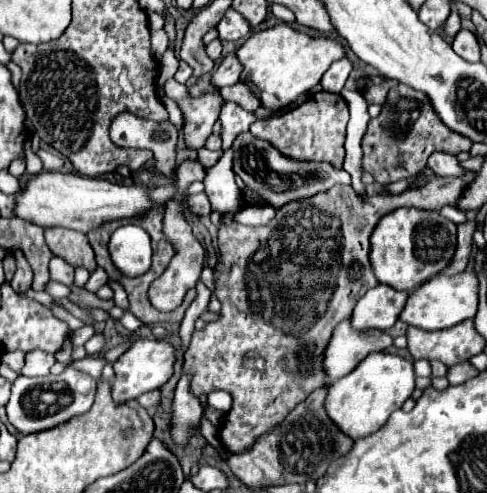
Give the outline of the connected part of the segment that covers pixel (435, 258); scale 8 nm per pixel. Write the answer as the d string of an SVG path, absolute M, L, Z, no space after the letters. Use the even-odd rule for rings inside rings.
M400 207L384 215L370 235L370 265L380 283L386 283L400 291L414 291L422 281L434 277L450 263L456 249L456 225L442 217L438 211L424 211L416 207Z

